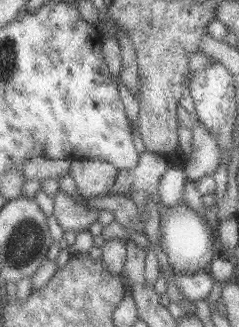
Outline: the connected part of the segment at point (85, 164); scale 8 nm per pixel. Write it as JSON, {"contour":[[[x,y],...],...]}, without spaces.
{"contour":[[[71,159],[68,175],[73,178],[77,198],[93,198],[107,194],[114,182],[116,170],[98,159]]]}

